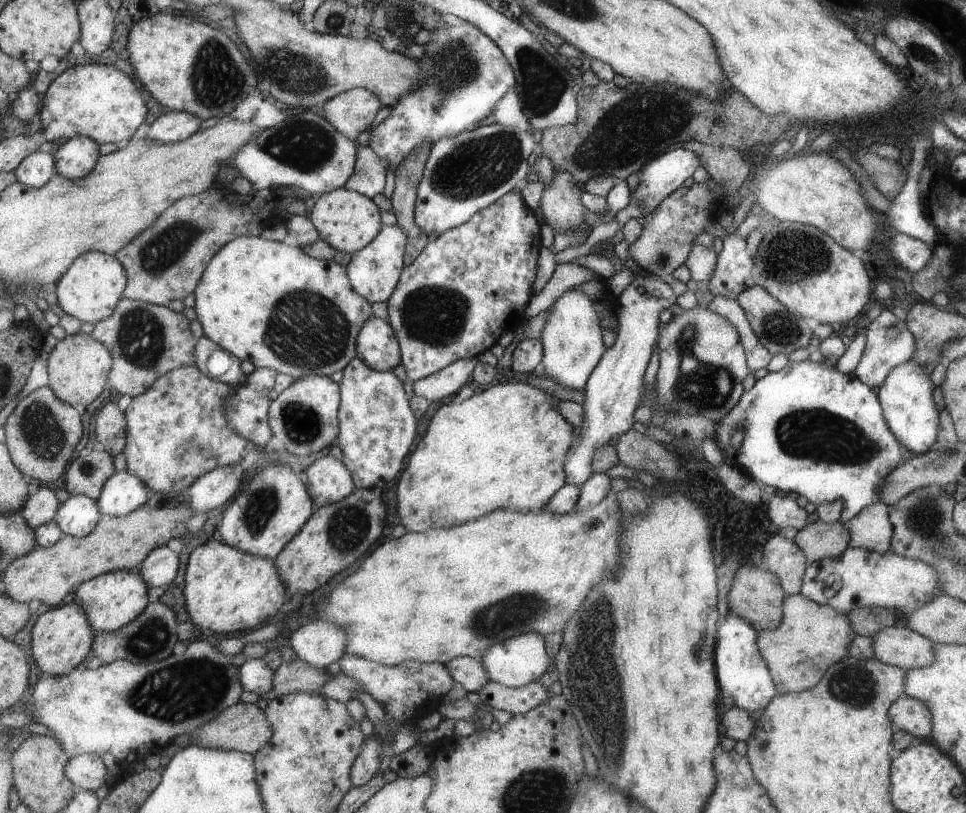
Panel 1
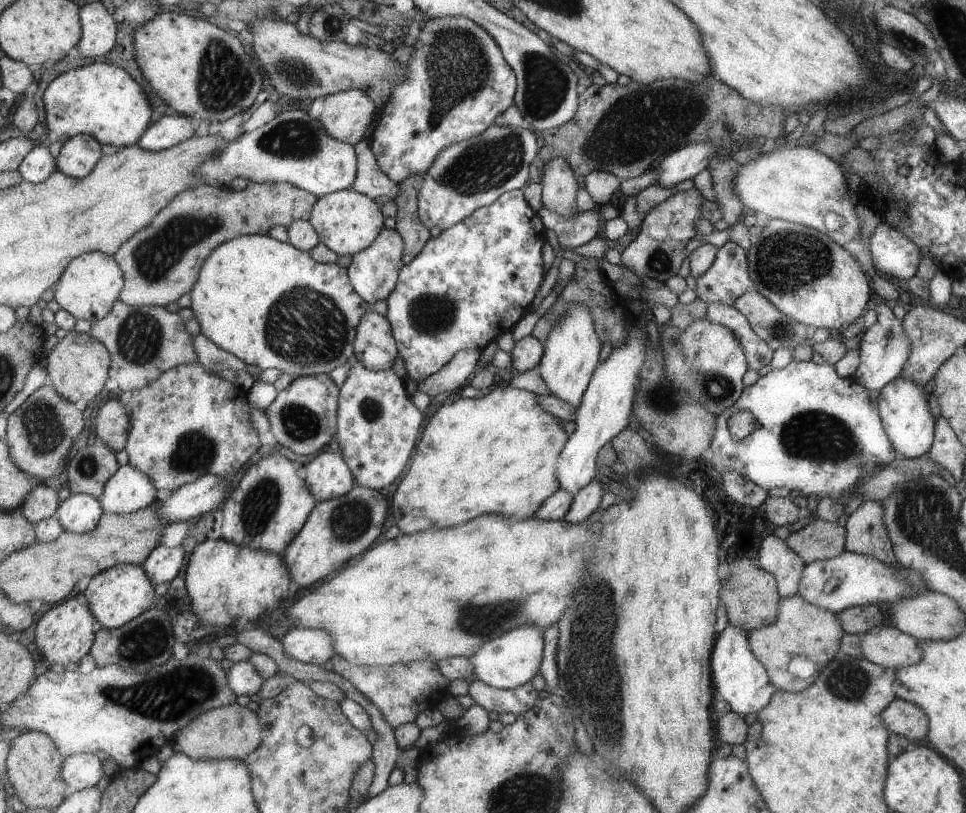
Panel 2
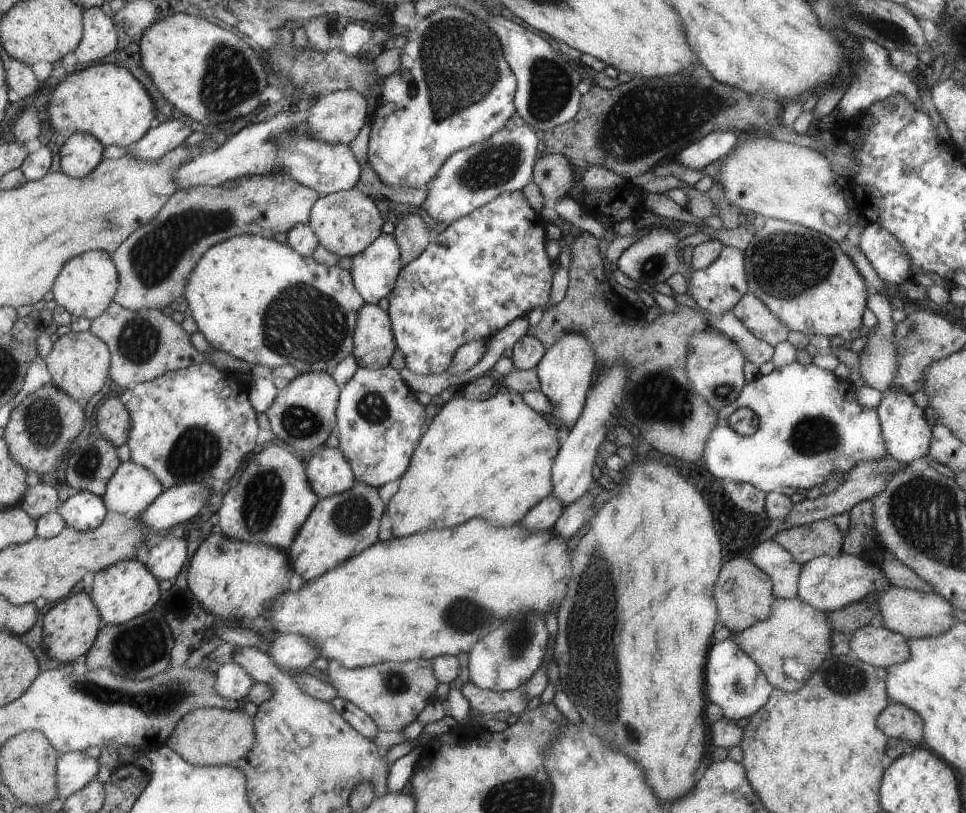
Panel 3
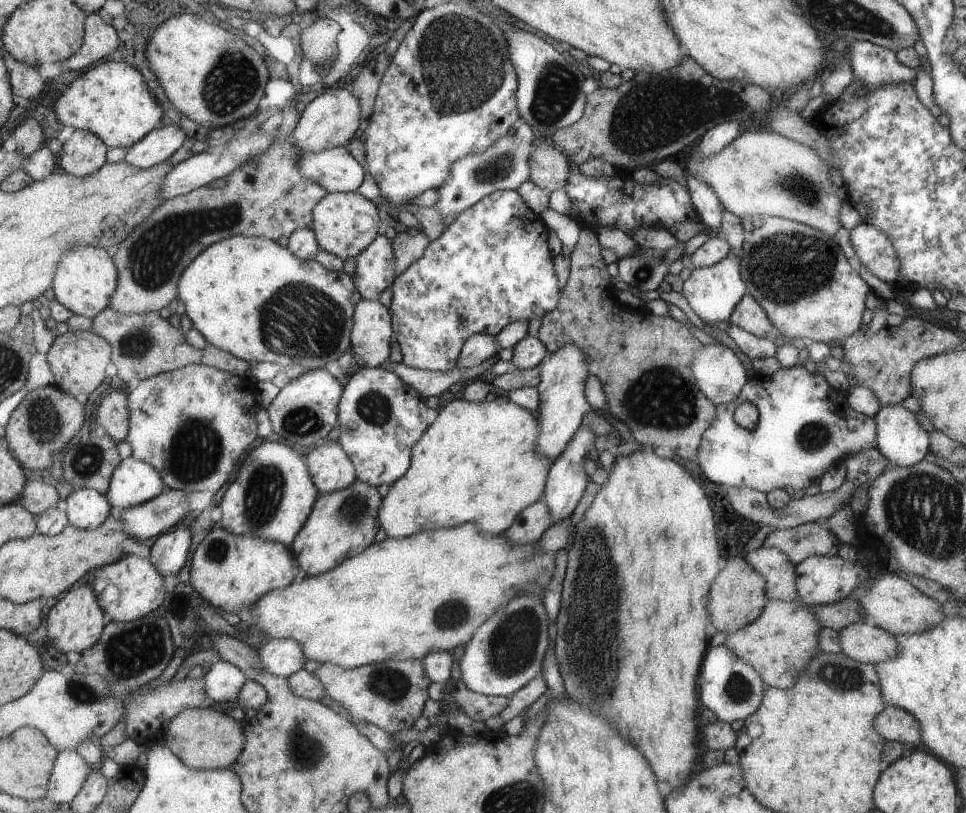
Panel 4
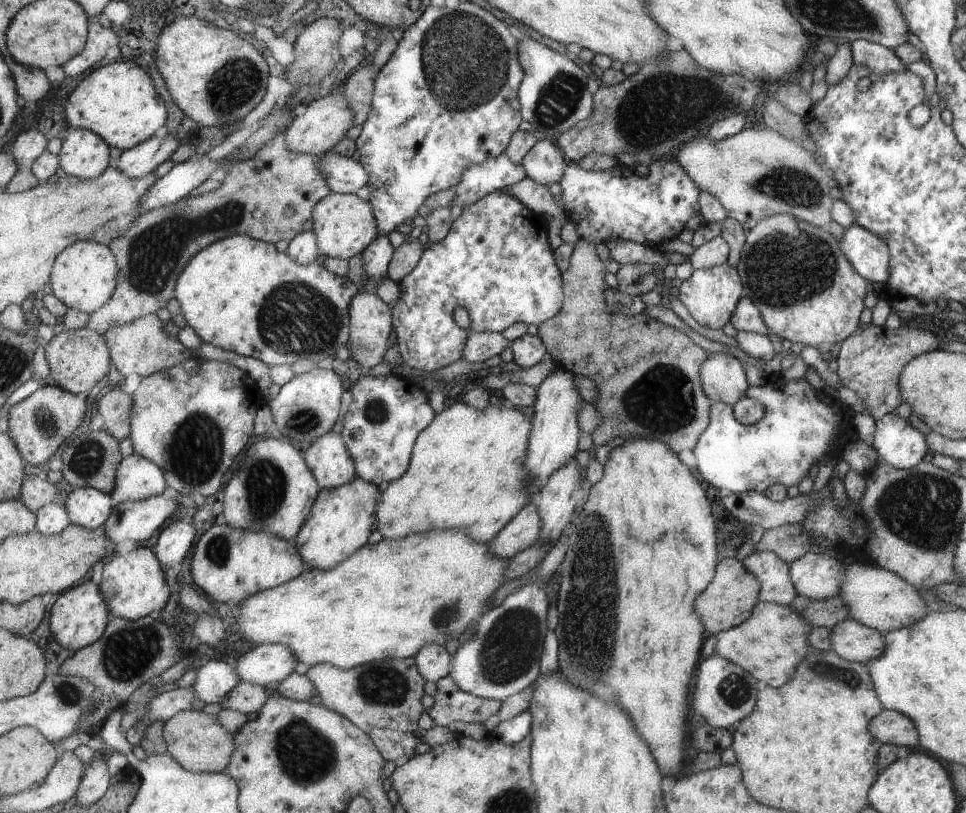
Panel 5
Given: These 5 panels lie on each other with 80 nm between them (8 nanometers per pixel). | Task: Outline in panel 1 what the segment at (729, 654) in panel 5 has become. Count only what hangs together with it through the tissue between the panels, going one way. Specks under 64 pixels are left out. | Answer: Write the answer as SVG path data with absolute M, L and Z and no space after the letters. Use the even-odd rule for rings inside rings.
M800 593L786 595L783 618L773 630L760 630L756 636L760 655L768 663L777 694L798 693L819 683L832 664L848 656L855 636L844 613L817 604Z

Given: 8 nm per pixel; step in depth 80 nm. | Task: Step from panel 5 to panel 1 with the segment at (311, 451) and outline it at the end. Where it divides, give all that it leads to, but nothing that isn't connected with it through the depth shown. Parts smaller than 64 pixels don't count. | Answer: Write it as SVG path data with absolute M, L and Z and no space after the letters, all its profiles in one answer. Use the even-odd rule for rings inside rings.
M331 456L315 460L306 472L315 509L348 497L357 487L349 467Z

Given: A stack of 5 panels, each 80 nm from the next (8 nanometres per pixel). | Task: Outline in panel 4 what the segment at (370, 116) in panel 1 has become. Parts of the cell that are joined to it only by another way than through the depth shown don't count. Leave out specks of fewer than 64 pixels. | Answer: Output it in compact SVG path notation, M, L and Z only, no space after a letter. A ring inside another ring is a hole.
M350 86L345 89L325 90L303 110L291 139L303 152L321 152L325 149L348 145L359 133L361 121L361 101Z

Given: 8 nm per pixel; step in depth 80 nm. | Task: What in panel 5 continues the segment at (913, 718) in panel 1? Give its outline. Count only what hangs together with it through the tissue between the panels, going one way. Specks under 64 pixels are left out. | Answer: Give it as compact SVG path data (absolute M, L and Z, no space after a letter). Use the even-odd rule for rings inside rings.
M885 708L869 722L869 728L873 728L873 730L870 730L872 735L881 744L897 745L904 752L913 748L913 746L917 746L918 732L915 732L915 727L916 725L909 717Z

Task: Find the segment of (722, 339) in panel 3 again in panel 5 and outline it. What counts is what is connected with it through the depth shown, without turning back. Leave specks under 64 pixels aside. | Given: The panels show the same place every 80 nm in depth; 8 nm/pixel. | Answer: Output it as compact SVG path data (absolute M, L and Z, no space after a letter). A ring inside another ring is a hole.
M708 353L699 370L700 383L713 403L735 404L745 396L743 366L729 353Z

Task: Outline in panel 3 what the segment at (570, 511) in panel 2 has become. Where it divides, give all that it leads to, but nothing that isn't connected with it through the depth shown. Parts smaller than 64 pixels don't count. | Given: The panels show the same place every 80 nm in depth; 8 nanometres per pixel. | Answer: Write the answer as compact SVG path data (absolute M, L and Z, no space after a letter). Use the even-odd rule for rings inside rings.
M584 492L574 500L570 502L561 513L561 516L553 523L550 531L563 540L569 540L575 531L587 522L591 502L593 502L594 496L589 492Z

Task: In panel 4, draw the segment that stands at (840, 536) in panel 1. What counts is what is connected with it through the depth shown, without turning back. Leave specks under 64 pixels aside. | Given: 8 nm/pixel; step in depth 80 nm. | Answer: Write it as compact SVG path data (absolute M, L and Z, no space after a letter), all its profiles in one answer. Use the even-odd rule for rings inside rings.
M813 521L784 529L773 529L765 537L763 545L778 548L796 565L811 555L836 555L839 543L832 531Z

